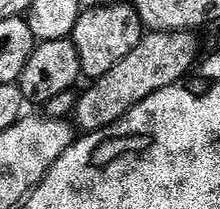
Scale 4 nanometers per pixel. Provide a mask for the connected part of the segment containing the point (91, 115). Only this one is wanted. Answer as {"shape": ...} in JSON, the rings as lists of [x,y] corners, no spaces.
{"shape":[[[145,32],[143,39],[117,63],[106,75],[95,78],[92,85],[76,99],[76,111],[74,114],[74,125],[81,134],[97,133],[122,119],[131,109],[138,107],[150,95],[162,91],[171,85],[181,84],[193,72],[196,59],[196,37],[195,32],[186,33],[154,33]]]}

